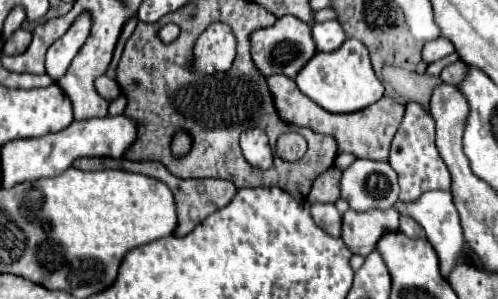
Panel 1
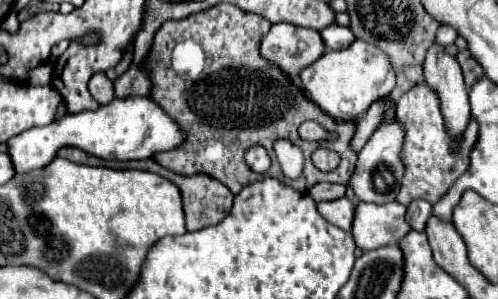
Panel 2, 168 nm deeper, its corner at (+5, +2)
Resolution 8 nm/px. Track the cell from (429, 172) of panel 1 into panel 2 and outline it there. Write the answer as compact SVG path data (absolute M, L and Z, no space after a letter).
M425 81L421 85L415 85L409 89L395 107L397 119L405 125L405 145L403 145L403 157L405 157L405 177L401 191L397 195L397 201L403 205L409 205L413 199L425 199L431 205L435 205L447 189L469 169L469 153L477 141L477 121L473 117L469 119L469 125L465 133L459 139L459 151L453 151L453 139L445 127L443 113L439 109L439 95L435 89L431 89Z

